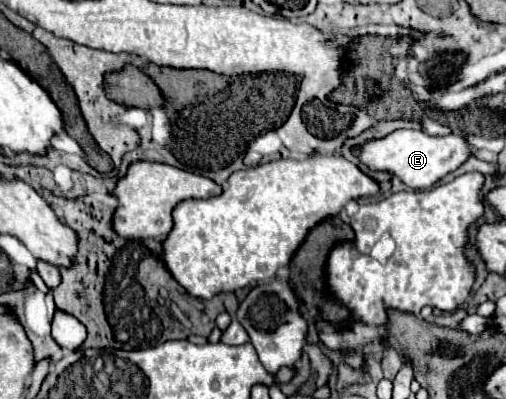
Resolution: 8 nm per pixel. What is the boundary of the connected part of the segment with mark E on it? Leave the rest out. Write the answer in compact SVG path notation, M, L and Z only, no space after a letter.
M397 129L385 137L371 139L363 145L355 145L351 147L351 151L371 171L387 171L399 177L411 189L429 189L441 177L445 177L447 173L455 171L461 163L465 163L473 147L467 143L463 135L457 133L449 133L443 137L429 137L423 131Z

